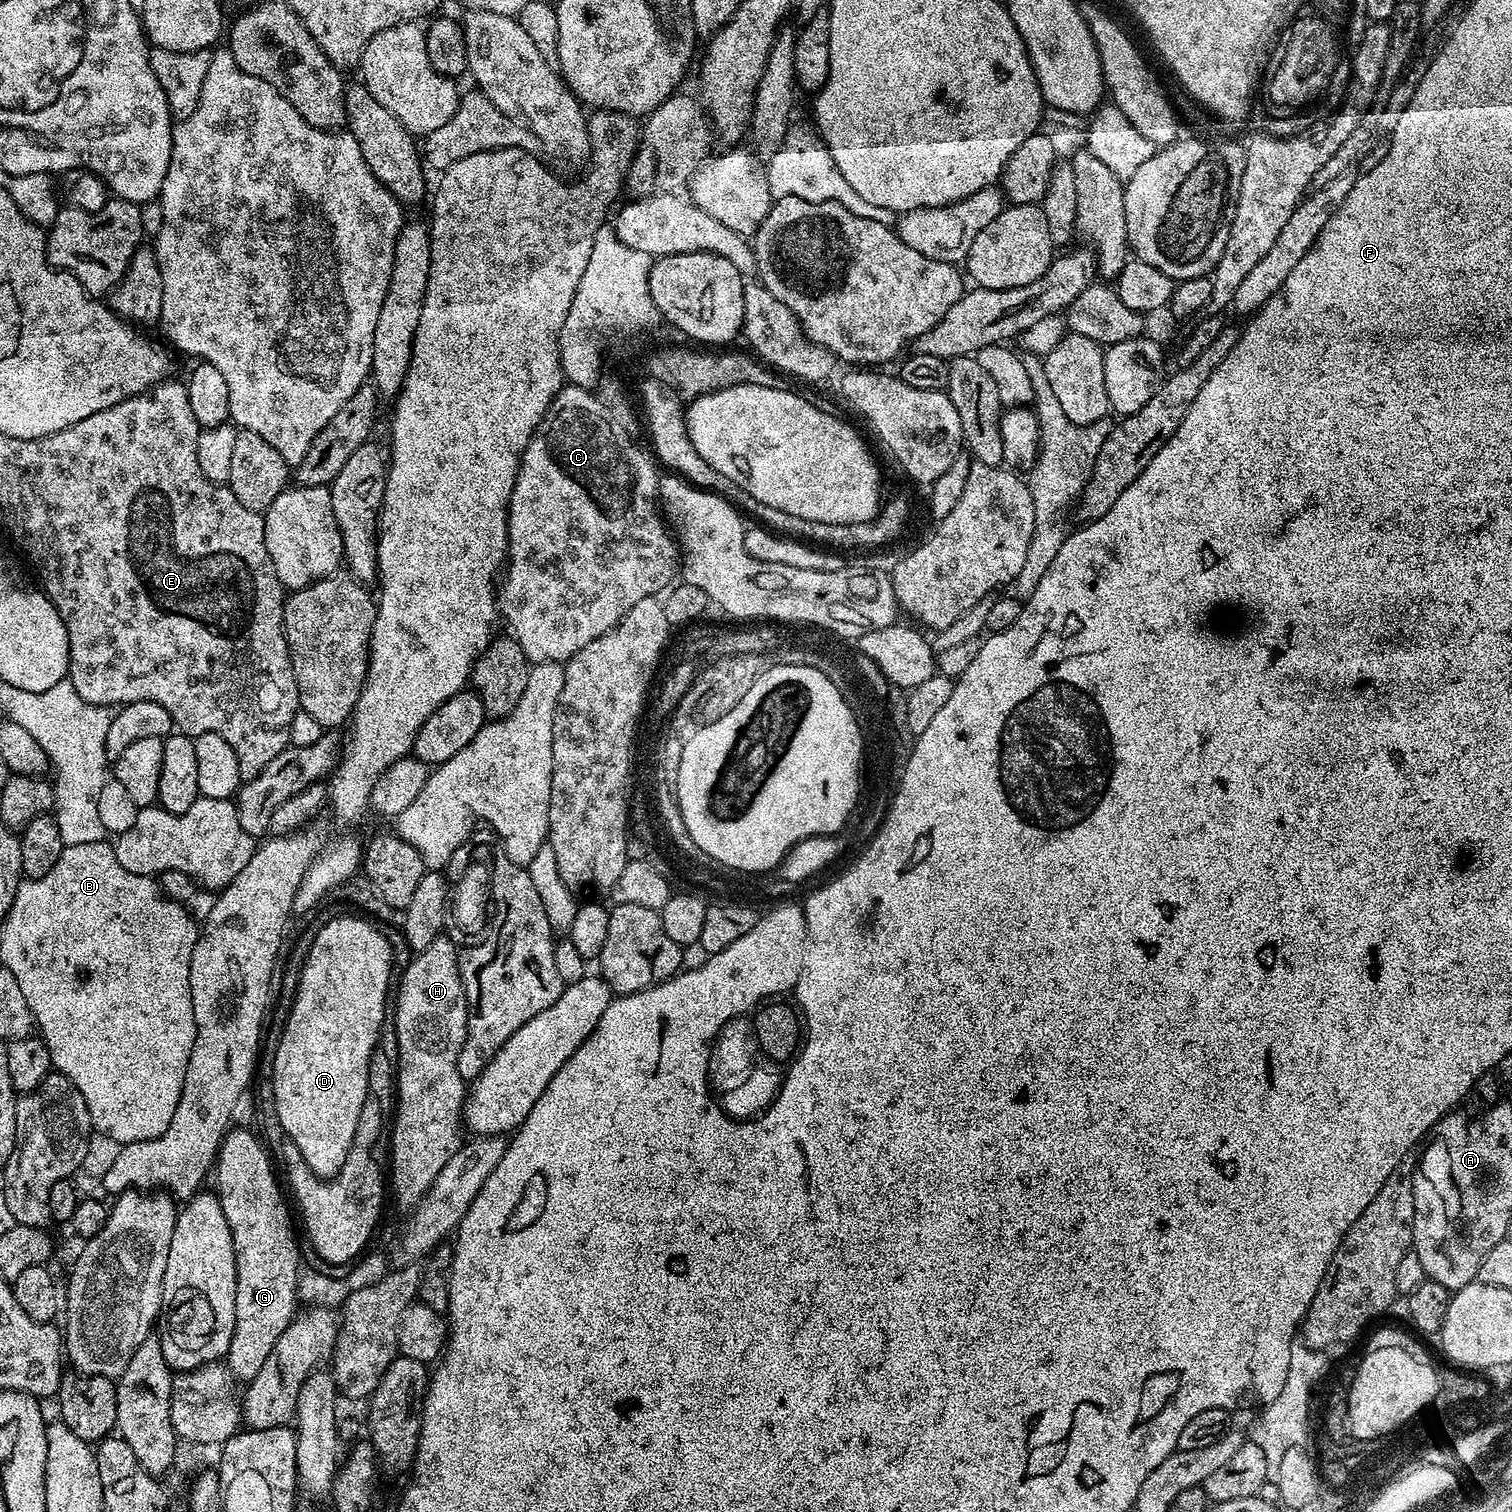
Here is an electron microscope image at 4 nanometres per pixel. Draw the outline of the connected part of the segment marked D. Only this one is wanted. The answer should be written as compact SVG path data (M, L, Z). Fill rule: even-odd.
M336 916L328 920L320 928L320 933L312 940L308 948L308 957L304 960L304 969L300 972L300 985L296 988L296 1001L290 1004L288 1021L284 1023L284 1033L276 1044L276 1053L272 1063L272 1081L274 1082L274 1098L272 1103L278 1110L278 1118L294 1138L294 1146L306 1158L306 1166L310 1166L313 1176L317 1178L331 1178L342 1170L346 1162L348 1152L354 1142L354 1134L358 1130L358 1122L362 1114L362 1106L368 1097L368 1071L371 1069L371 1058L375 1054L377 1045L380 1043L381 1035L385 1031L384 1015L390 1012L390 992L388 996L388 983L392 980L392 944L375 928L377 925L371 919L360 916Z

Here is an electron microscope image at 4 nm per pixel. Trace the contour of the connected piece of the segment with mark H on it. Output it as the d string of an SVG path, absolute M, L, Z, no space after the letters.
M442 934L426 950L411 957L408 969L400 980L400 993L394 996L394 1016L399 1052L399 1069L394 1092L394 1123L390 1128L390 1184L396 1187L396 1200L405 1210L411 1210L427 1196L440 1171L462 1143L462 1121L466 1099L466 1078L458 1070L458 1058L468 1033L470 1005L460 977L458 948Z

